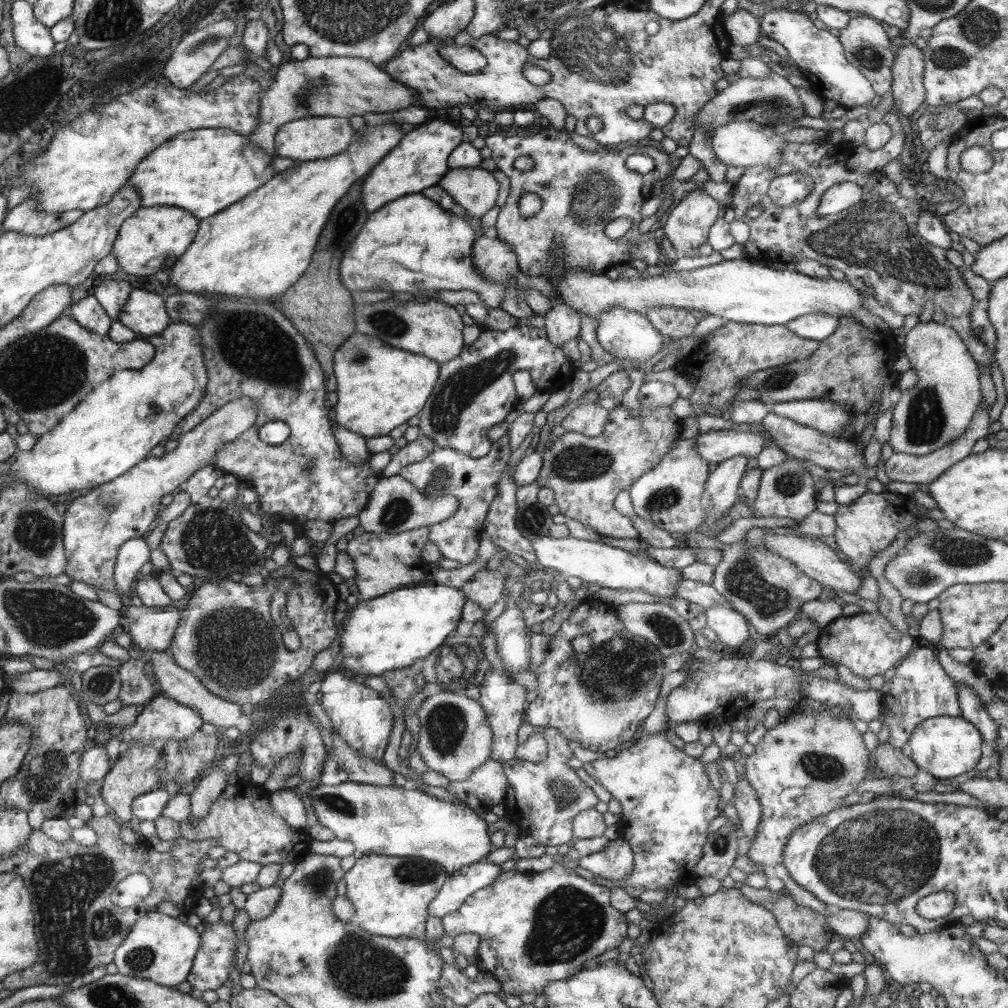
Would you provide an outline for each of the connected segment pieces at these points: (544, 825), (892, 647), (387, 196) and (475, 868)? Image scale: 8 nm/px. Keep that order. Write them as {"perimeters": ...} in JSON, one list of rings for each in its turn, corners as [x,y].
{"perimeters":[[[[523,720],[518,729],[519,743],[524,743],[528,735],[542,733],[551,748],[551,758],[540,762],[512,760],[502,763],[507,778],[505,816],[520,826],[523,835],[532,836],[545,846],[561,846],[573,840],[573,820],[586,810],[598,804],[598,796],[584,780],[580,780],[574,768],[566,766],[566,760],[572,758],[572,750],[564,736],[558,732],[538,732],[528,721]]],[[[862,611],[860,614],[837,618],[820,630],[815,644],[820,658],[837,665],[844,664],[856,676],[866,679],[876,674],[884,675],[886,670],[898,666],[916,648],[910,634],[898,631],[879,611]]],[[[450,120],[426,121],[405,133],[405,138],[398,147],[388,152],[363,180],[362,204],[366,204],[366,212],[376,212],[388,202],[412,193],[421,193],[427,188],[440,184],[449,173],[447,160],[450,153],[462,141],[466,141],[466,132],[463,132],[462,124],[453,121],[450,123]]],[[[482,861],[456,872],[429,906],[429,915],[442,919],[455,912],[474,892],[487,888],[502,874],[502,866]]]]}

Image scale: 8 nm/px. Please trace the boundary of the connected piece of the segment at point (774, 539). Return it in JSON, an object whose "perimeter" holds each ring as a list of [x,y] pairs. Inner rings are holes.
{"perimeter":[[[766,532],[766,534],[762,536],[762,541],[764,541],[764,545],[766,545],[772,553],[786,557],[786,560],[792,562],[792,564],[796,565],[796,567],[801,569],[802,572],[805,572],[810,578],[828,586],[831,591],[835,589],[842,593],[848,592],[848,594],[856,594],[858,588],[862,586],[863,577],[857,576],[854,573],[854,570],[850,568],[848,560],[845,560],[844,556],[841,556],[836,550],[833,550],[819,539],[794,534]]]}

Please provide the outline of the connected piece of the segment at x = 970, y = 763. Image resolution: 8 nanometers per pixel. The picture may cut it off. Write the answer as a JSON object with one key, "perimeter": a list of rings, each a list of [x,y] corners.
{"perimeter":[[[935,716],[933,719],[926,719],[914,730],[905,749],[922,770],[935,778],[951,779],[980,765],[982,735],[974,724],[962,716]]]}

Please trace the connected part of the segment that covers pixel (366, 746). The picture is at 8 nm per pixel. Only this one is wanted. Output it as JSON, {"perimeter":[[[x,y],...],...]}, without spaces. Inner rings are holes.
{"perimeter":[[[330,671],[323,675],[322,699],[319,701],[326,710],[338,735],[352,747],[356,753],[382,760],[394,724],[394,713],[388,702],[369,685],[354,681],[351,675],[342,671]]]}

